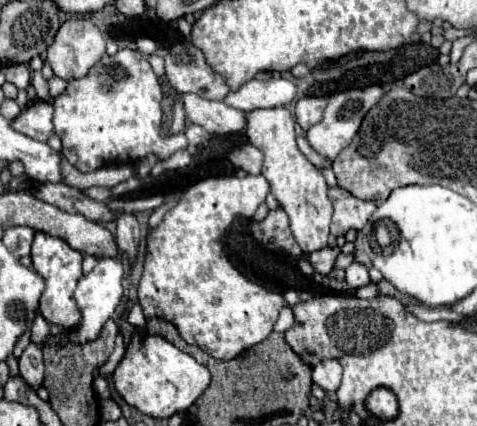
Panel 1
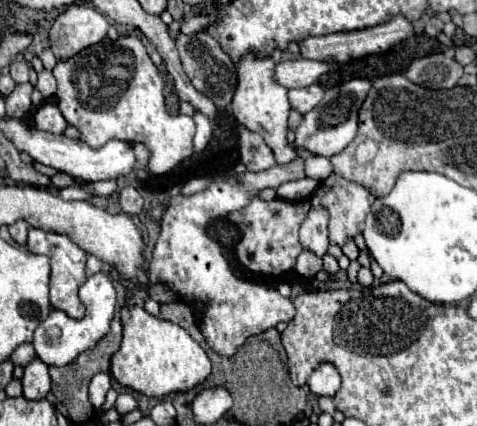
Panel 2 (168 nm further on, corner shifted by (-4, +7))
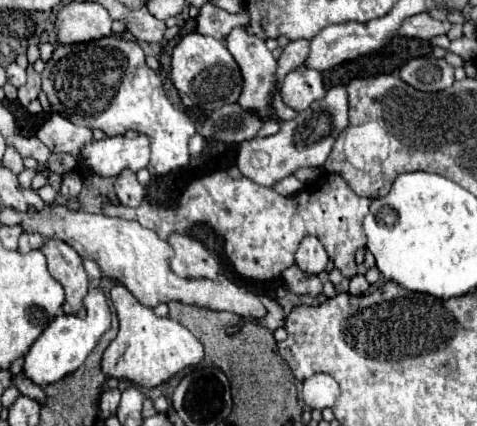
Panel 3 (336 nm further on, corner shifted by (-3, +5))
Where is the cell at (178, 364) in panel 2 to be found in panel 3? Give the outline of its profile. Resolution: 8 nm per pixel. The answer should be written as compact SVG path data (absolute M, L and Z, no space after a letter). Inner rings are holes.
M123 285L111 289L111 301L119 317L119 333L103 353L103 375L113 379L127 379L139 387L159 387L175 377L179 371L203 361L203 345L177 321L157 317L149 307L141 305Z

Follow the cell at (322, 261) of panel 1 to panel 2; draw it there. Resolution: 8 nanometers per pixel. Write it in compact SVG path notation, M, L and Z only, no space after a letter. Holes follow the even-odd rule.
M302 251L298 255L298 259L296 259L294 269L296 269L298 275L302 275L306 279L312 279L322 269L322 259L320 257L314 257L314 253L310 253L310 251Z

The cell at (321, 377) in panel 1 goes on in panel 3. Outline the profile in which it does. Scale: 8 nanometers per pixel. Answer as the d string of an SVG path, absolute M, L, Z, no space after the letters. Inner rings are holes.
M315 373L303 383L303 399L311 409L333 407L337 395L339 395L339 385L327 373Z

